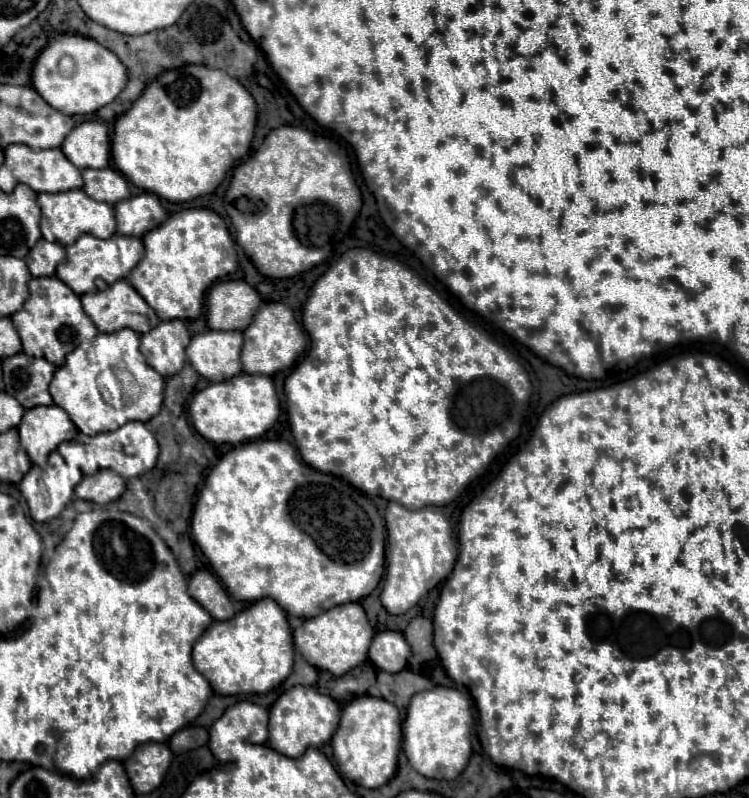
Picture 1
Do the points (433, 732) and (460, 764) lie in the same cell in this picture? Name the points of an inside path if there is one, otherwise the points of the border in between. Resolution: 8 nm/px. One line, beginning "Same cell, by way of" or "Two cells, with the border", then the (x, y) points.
Same cell, by way of (454, 762)

